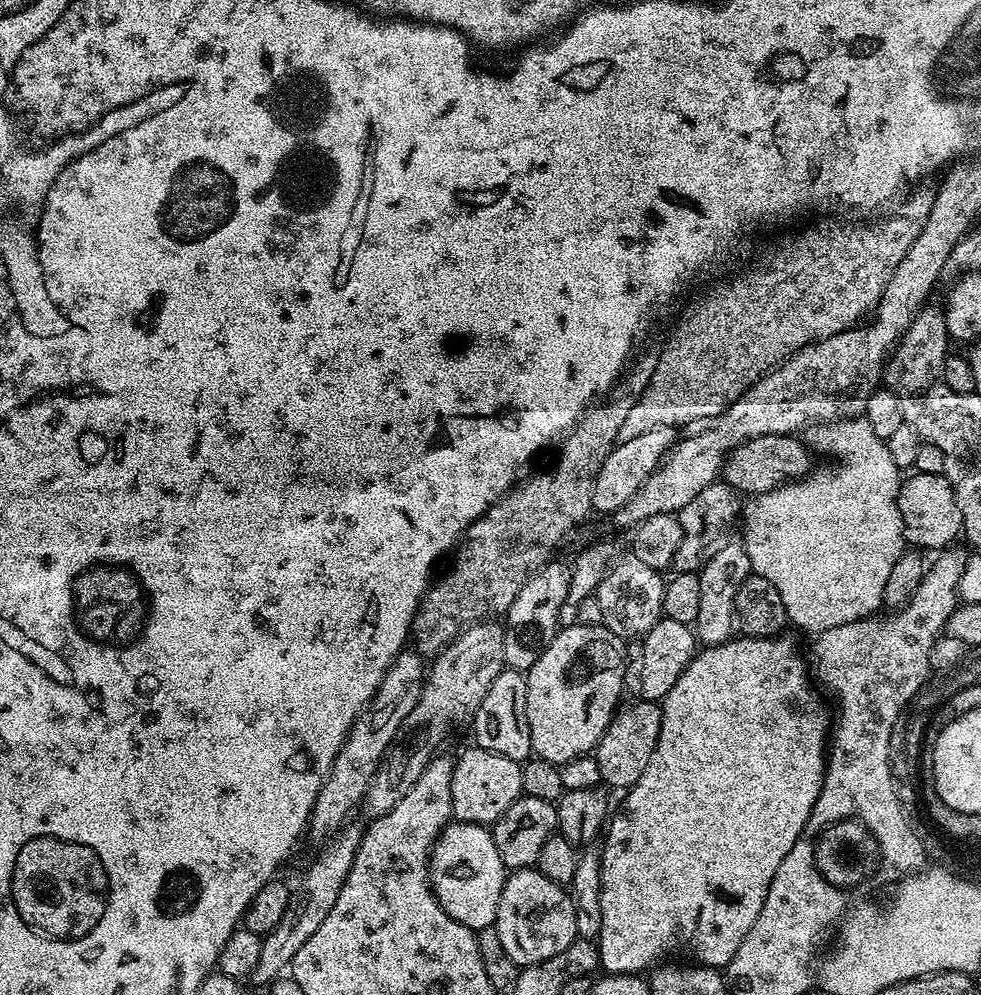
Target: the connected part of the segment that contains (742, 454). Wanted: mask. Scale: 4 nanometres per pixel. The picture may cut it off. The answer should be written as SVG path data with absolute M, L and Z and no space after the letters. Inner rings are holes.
M768 434L738 445L725 460L722 476L734 491L751 498L760 496L763 492L781 488L783 484L793 480L803 480L813 471L812 459L814 456L807 443L795 435Z

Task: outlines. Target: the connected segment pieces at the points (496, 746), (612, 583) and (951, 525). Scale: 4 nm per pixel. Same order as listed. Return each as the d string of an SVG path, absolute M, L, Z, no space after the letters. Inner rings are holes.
M505 667L503 672L494 678L490 690L486 690L486 698L478 706L476 715L470 721L470 729L476 735L475 747L485 748L494 754L502 754L511 760L525 761L533 755L530 742L530 730L526 722L526 686L525 673L516 672Z
M631 554L617 559L611 565L594 595L598 598L604 627L629 642L642 638L664 616L664 586L665 577L657 569L638 562L638 558Z
M915 474L903 481L896 501L902 514L902 522L906 540L913 549L936 548L943 550L955 545L961 539L964 531L962 510L958 510L958 502L954 498L954 490L945 476L938 474Z

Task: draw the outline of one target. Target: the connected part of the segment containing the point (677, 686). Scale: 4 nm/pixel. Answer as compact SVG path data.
M784 634L741 635L724 644L701 647L686 670L682 670L682 678L674 682L670 694L664 696L660 704L662 730L658 730L658 746L654 746L654 754L650 754L650 762L646 765L646 770L642 770L642 778L638 778L638 782L634 782L634 786L623 793L624 801L621 802L620 809L611 813L602 836L604 848L599 849L602 930L598 937L598 947L600 968L605 973L614 976L644 974L665 958L687 958L706 968L724 970L727 969L730 958L734 958L738 946L742 946L742 938L750 934L750 926L758 922L758 914L762 914L770 882L778 866L782 866L782 858L786 858L786 854L790 854L792 847L804 836L804 827L822 790L826 749L830 743L830 716L828 720L828 712L816 693L817 685L810 675L809 665L786 637Z

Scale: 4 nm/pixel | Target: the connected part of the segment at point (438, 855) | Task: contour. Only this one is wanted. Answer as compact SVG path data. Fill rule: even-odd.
M450 822L436 837L428 858L428 882L436 900L450 918L479 930L495 925L498 898L504 894L506 869L494 846L491 831L483 824Z

